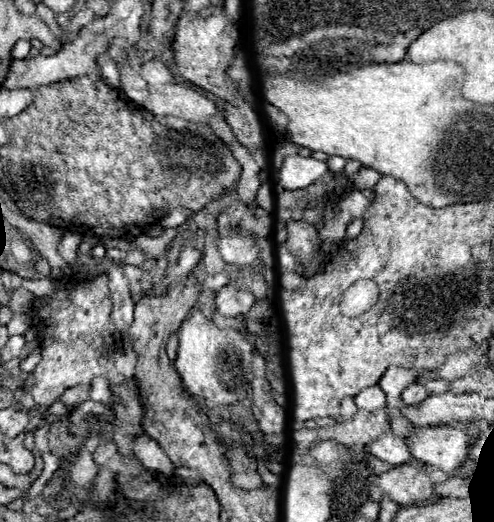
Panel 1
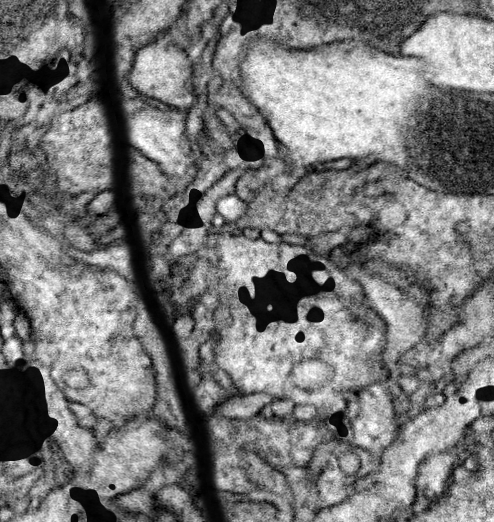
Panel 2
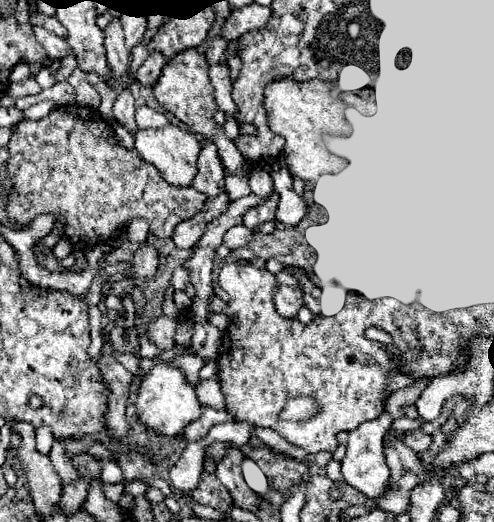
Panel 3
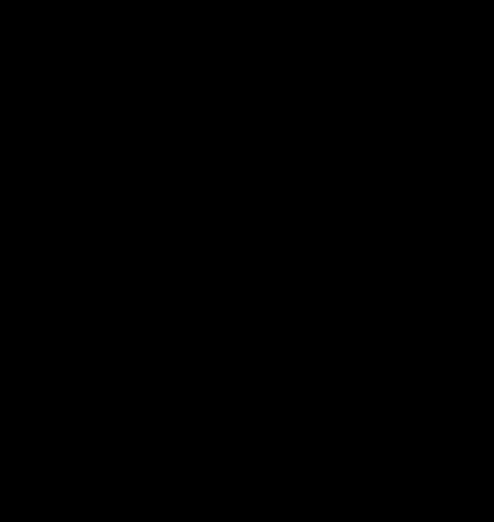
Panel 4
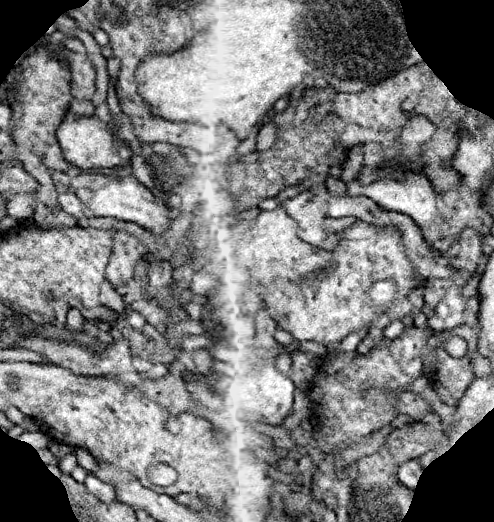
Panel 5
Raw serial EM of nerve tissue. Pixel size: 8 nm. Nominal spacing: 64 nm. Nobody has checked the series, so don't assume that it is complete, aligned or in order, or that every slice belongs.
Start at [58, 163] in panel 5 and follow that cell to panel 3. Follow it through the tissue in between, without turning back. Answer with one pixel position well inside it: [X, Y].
[148, 74]

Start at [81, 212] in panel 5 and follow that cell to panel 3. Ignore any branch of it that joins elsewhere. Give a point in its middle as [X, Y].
[125, 109]

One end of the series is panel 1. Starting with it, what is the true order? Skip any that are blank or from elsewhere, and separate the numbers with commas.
1, 3, 2, 5

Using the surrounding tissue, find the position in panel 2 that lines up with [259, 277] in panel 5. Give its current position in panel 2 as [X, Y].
[223, 289]

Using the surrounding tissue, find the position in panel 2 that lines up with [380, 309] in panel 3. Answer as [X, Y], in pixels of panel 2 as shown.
[387, 266]

